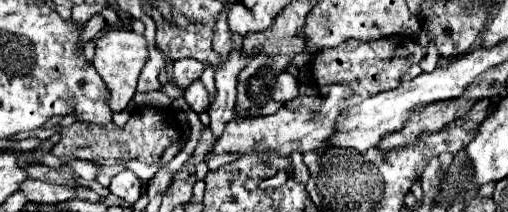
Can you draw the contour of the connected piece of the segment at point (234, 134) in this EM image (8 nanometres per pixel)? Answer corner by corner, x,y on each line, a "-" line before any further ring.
333,84
329,88
329,94
323,96
321,106
317,110
299,106
297,110
289,110
289,108
281,108
277,114
271,116
247,116
247,120
231,120
225,126
225,132
219,138
219,144
215,144
215,152
213,154
221,154
221,152
267,152
267,150
279,150
285,156
297,152
307,152
311,148
319,148
323,146
333,134
335,134
335,126
337,126
337,118
341,116
341,106
339,102
351,98
351,88
347,86
339,86

